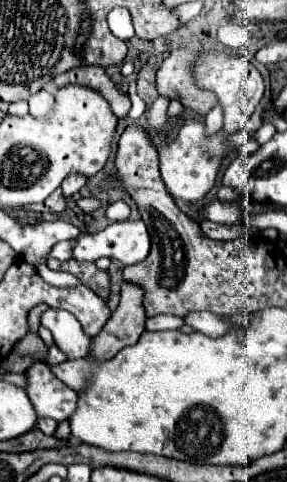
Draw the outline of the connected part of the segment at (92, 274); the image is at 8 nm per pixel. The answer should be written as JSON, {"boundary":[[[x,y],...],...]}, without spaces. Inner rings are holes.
{"boundary":[[[51,260],[49,268],[51,270],[65,270],[65,272],[75,274],[77,278],[81,278],[81,282],[85,286],[89,286],[91,290],[95,290],[99,296],[103,296],[107,300],[107,296],[109,296],[109,274],[99,270],[93,262],[79,262],[79,260],[59,262],[59,260]]]}

